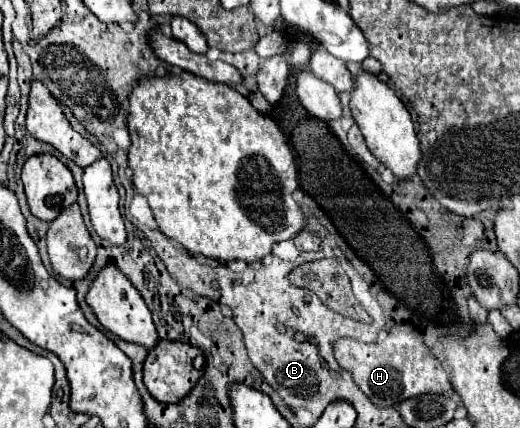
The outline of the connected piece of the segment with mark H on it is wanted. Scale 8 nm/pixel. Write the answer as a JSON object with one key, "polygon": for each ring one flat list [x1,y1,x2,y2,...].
{"polygon":[[407,324,393,326,387,338,381,342,363,344,351,338,339,338,333,344,333,348,339,366,353,376,355,384,363,390,363,394,367,394,367,398,379,408,391,408,411,396,419,396,427,392,447,394,447,396,453,394,445,366,429,352,421,332,415,328,411,330,411,326]]}

